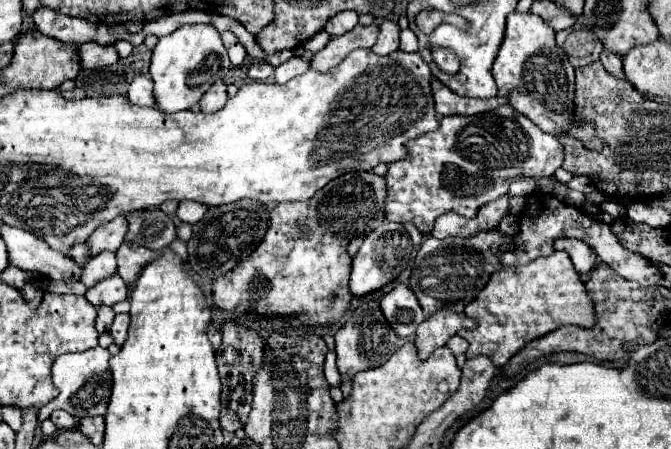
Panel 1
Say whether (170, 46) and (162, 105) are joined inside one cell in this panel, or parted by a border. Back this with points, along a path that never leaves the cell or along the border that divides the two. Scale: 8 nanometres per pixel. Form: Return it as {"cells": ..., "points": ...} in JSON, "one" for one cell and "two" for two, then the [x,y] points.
{"cells":"one","points":[[178,69],[176,91]]}

